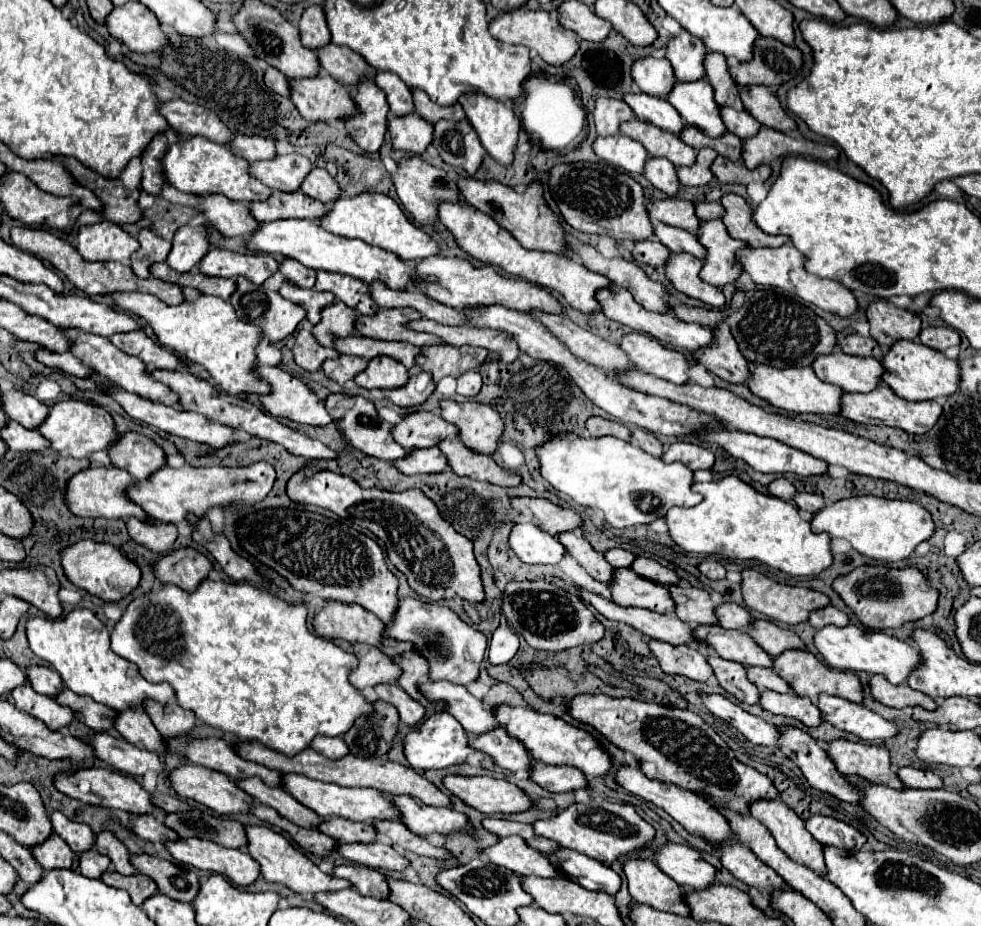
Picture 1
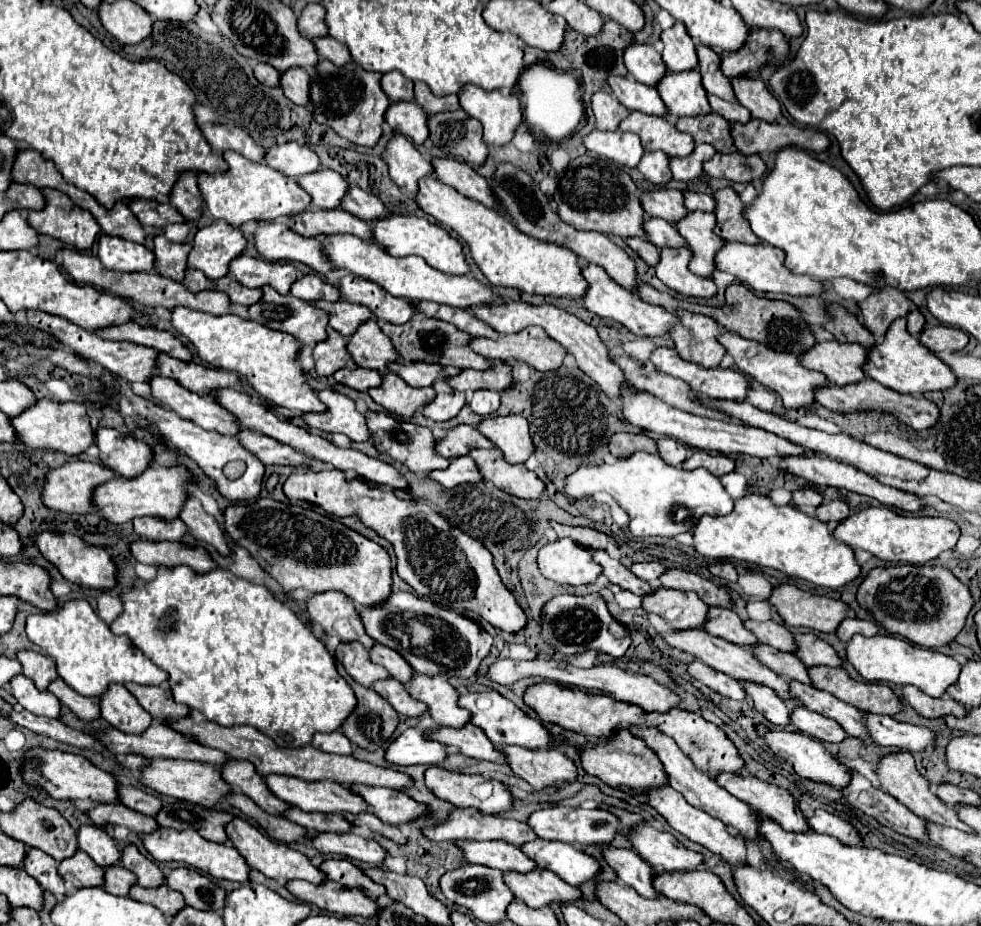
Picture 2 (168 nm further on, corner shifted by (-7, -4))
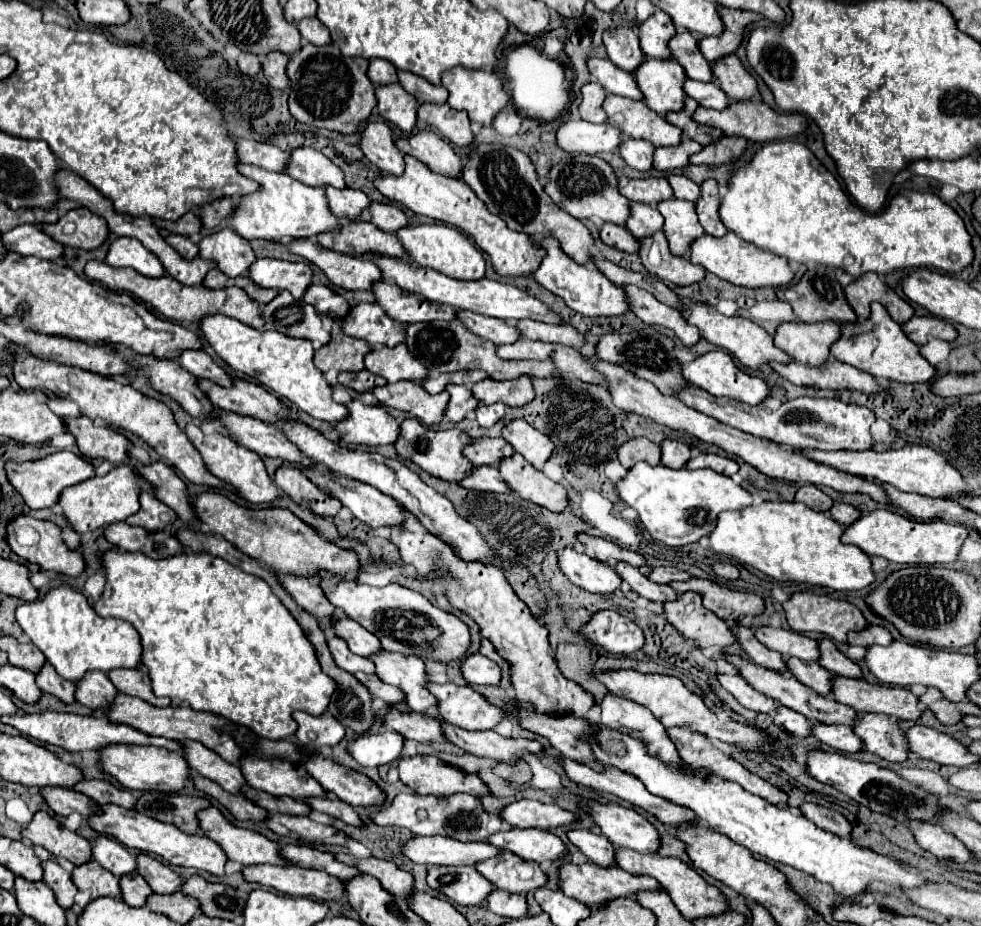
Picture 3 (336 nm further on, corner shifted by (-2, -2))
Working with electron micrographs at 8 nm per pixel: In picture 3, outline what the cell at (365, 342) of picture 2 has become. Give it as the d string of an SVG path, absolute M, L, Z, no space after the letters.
M396 345L396 349L388 347L372 347L368 357L364 359L366 369L384 377L388 383L404 381L420 381L426 377L426 367L418 363L406 349L406 345Z

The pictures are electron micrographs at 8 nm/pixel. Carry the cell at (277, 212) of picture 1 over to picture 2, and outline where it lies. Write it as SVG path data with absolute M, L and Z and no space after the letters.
M305 211L305 215L291 217L291 229L303 237L319 237L319 235L355 235L365 241L373 241L373 227L347 213L347 211Z

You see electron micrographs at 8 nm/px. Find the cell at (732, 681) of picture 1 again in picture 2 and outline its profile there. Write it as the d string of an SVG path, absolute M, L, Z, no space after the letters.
M743 683L749 699L753 699L753 705L759 713L765 715L767 721L773 725L789 725L791 723L791 709L785 705L777 693L769 691L769 687L761 687L757 683Z

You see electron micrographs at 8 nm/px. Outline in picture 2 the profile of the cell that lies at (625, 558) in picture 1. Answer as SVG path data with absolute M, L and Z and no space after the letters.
M649 561L649 563L635 563L635 565L631 565L631 571L637 577L653 583L653 587L661 587L659 577L667 571L667 567L661 565L661 563L657 563L657 561Z

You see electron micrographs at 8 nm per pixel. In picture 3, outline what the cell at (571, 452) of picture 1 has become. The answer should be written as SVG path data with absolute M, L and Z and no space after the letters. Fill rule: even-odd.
M640 461L634 467L630 467L622 479L614 481L614 487L616 487L620 499L628 507L638 511L640 523L652 535L652 539L658 539L670 547L694 543L700 537L708 535L714 529L716 517L720 511L744 509L752 503L752 497L748 491L744 491L740 485L736 485L730 477L720 475L712 469L688 471L686 467L682 467L682 469L674 471L674 469L668 469L666 465L652 467L646 461ZM696 509L704 511L702 525L688 523L688 517Z

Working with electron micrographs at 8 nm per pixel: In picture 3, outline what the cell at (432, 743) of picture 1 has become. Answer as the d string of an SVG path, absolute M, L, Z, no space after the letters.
M386 731L380 735L362 735L348 743L350 755L364 767L380 767L402 757L406 739L396 731Z

